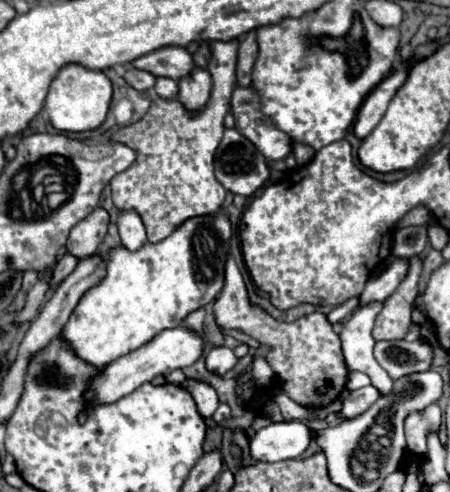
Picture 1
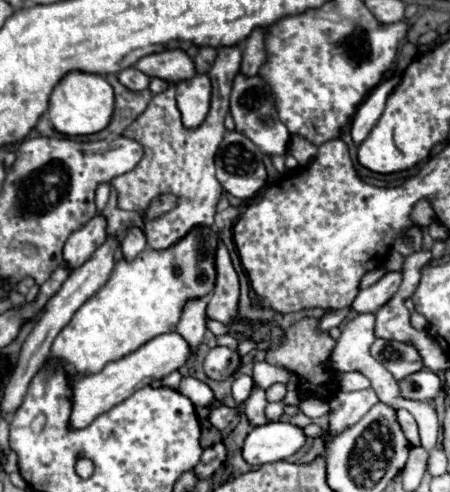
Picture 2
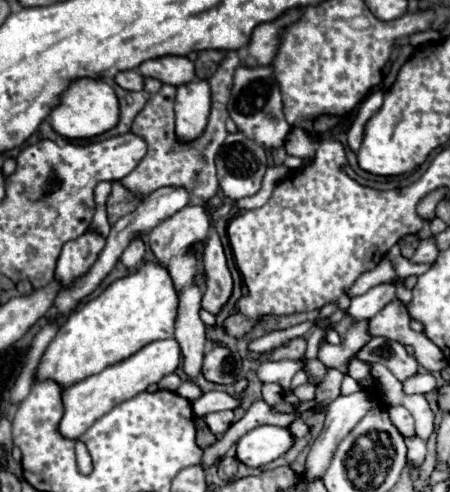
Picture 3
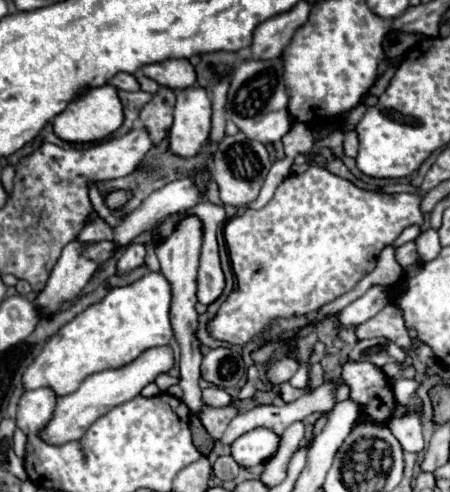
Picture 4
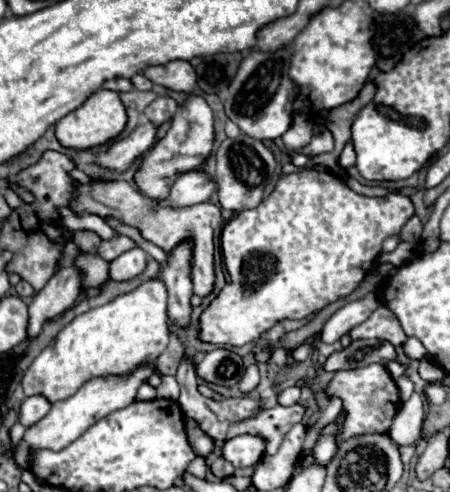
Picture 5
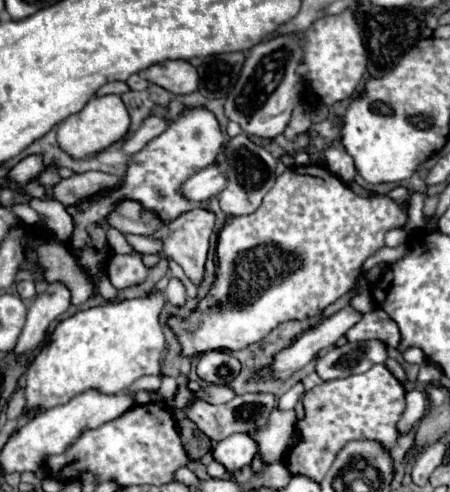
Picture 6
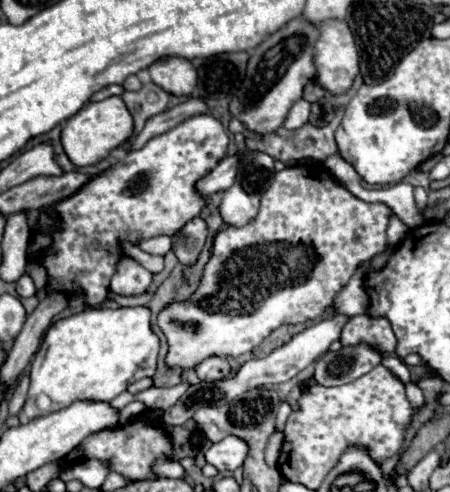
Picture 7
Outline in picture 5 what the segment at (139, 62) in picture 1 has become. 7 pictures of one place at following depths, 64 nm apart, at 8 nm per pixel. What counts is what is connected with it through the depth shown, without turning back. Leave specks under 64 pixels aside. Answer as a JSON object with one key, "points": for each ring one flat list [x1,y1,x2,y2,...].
{"points":[[172,60,162,66,150,66,144,76,174,92,192,92,196,88,196,72,186,60]]}

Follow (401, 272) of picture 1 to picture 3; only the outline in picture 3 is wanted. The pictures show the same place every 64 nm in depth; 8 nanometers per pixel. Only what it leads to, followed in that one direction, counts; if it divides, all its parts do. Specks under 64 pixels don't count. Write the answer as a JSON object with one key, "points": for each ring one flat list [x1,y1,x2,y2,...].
{"points":[[380,284,380,286,370,288,366,294,352,298,346,314,356,322,370,320,392,300,396,300,396,286,394,284]]}

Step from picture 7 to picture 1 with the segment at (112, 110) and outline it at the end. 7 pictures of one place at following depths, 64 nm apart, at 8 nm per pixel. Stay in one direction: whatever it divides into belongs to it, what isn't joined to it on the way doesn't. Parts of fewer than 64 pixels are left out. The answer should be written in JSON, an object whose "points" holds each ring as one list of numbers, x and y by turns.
{"points":[[68,64,60,70,60,74,50,84,46,96,46,114,50,124,60,132,86,132,96,130,106,120,108,108,112,100,112,84,100,70,88,70,78,64]]}

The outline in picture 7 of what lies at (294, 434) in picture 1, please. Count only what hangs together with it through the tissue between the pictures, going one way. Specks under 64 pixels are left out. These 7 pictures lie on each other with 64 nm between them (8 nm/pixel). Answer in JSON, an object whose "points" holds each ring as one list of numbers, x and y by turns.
{"points":[[226,436,224,440,212,444,204,452,204,456,208,464,212,464,218,472,224,474,224,472,232,472,238,466,242,466,246,452,248,452,248,446,244,444,244,440,236,436]]}

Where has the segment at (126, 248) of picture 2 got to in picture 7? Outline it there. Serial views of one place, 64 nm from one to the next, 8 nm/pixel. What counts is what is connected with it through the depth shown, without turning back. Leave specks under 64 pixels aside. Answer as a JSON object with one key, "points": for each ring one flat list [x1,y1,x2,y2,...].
{"points":[[124,258,118,264,116,274,112,276,110,290,120,296,140,296,148,290,150,280,152,280,152,274,146,268,142,268,132,258]]}

